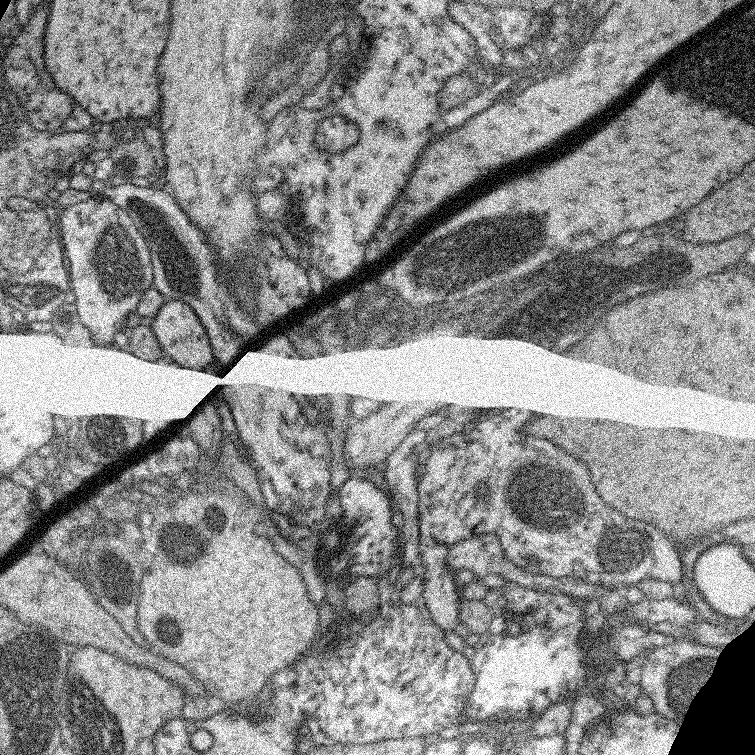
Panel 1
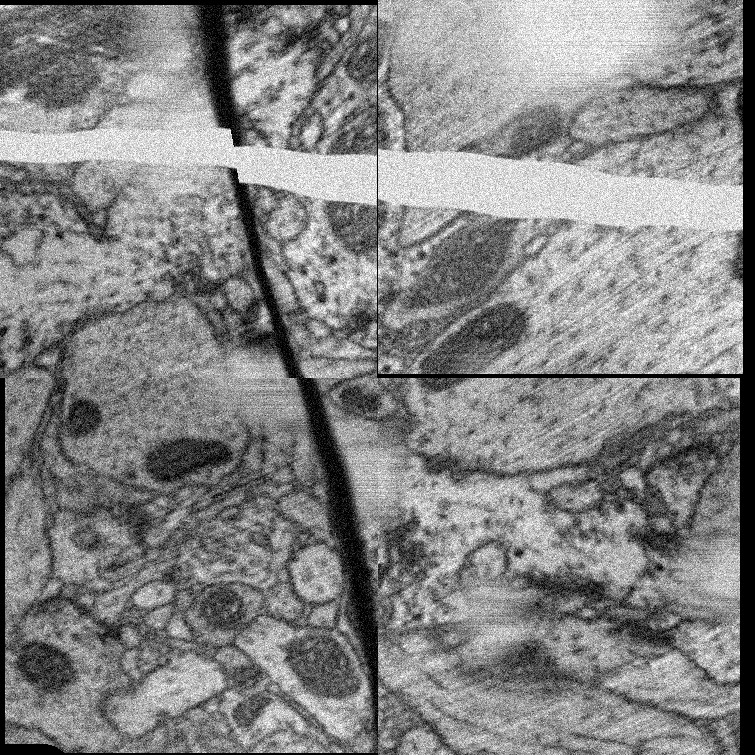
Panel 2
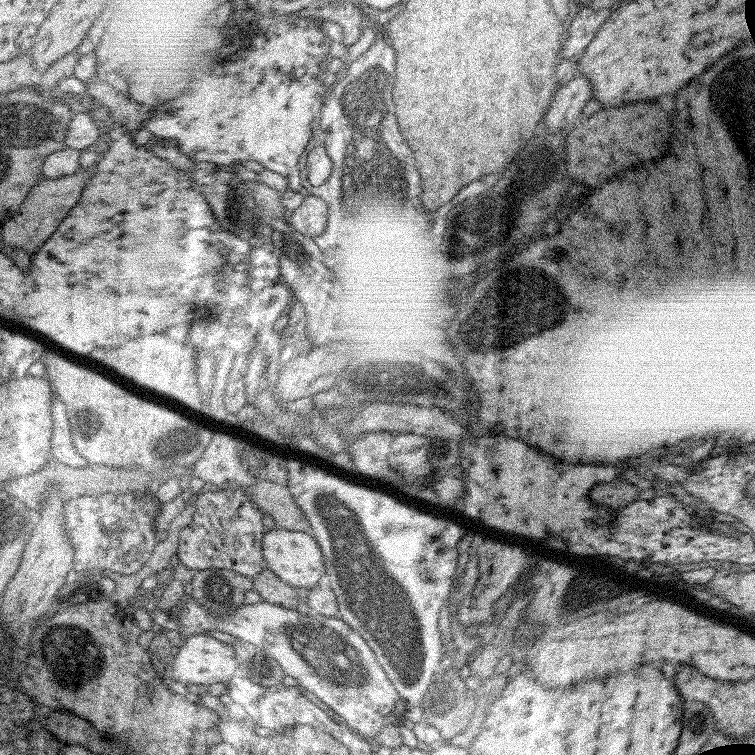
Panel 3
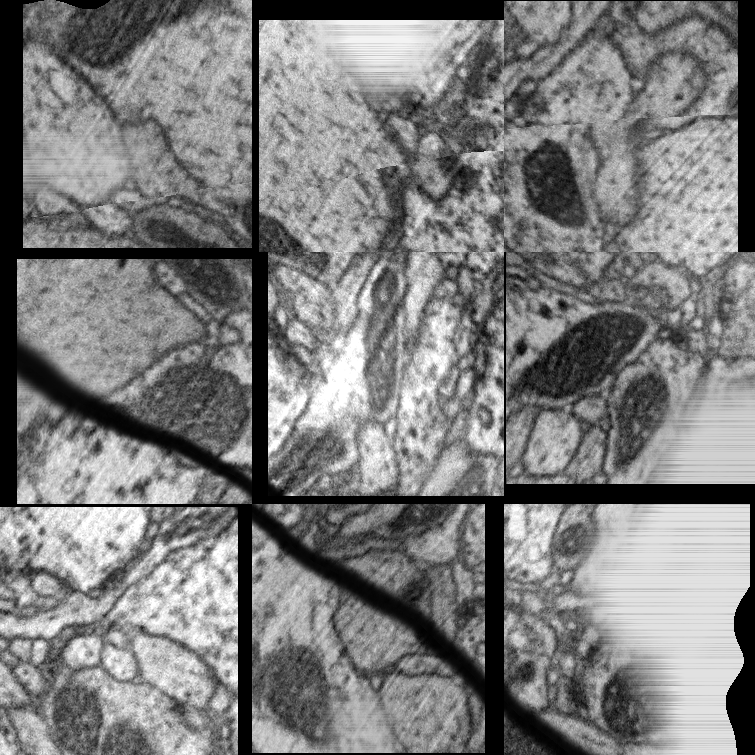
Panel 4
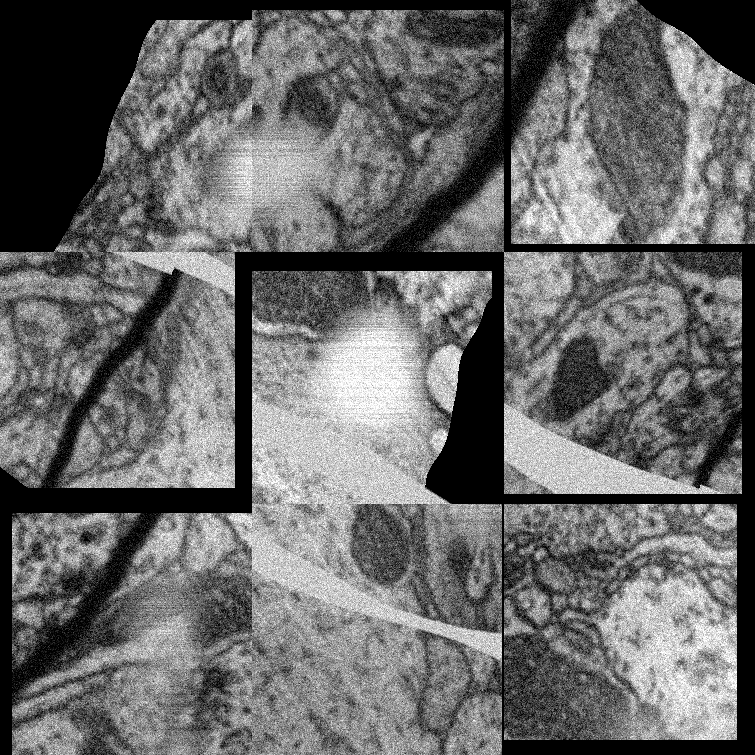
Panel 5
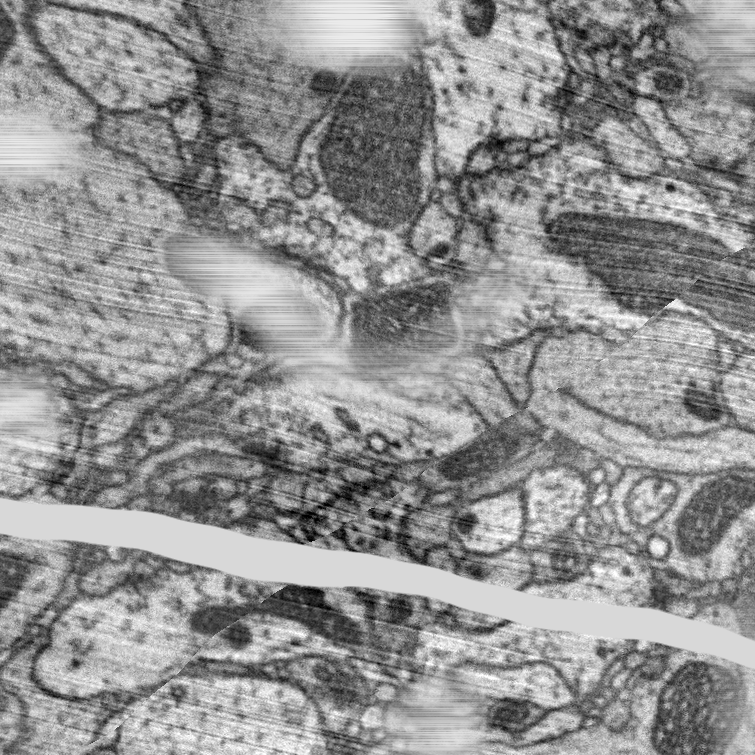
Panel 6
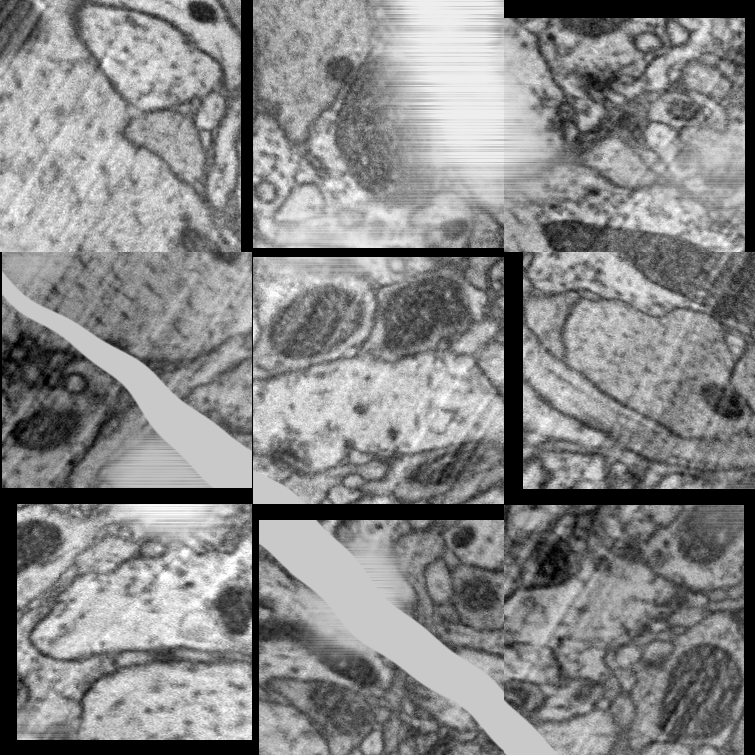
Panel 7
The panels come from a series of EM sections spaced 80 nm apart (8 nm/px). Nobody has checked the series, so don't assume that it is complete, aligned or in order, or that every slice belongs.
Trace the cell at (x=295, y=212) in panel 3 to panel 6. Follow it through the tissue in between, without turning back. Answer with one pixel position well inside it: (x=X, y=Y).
(x=436, y=236)

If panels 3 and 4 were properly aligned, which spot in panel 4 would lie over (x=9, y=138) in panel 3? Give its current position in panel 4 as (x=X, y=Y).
(x=92, y=716)

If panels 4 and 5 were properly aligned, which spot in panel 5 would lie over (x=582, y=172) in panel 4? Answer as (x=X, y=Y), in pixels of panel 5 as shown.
(x=536, y=385)

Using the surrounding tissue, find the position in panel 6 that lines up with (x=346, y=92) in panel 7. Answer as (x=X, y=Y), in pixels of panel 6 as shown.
(x=333, y=102)

